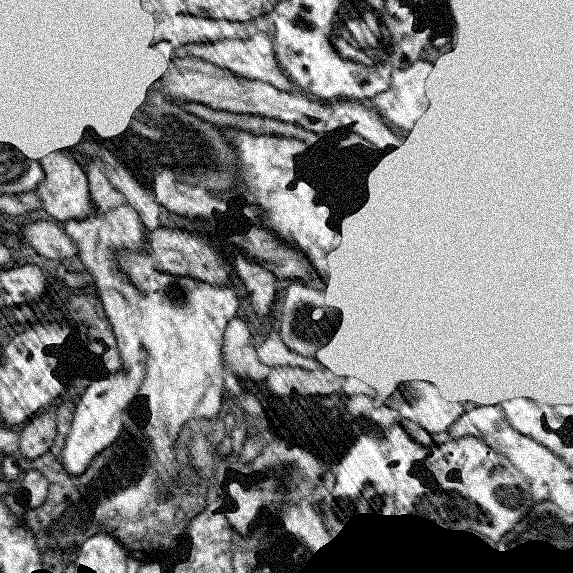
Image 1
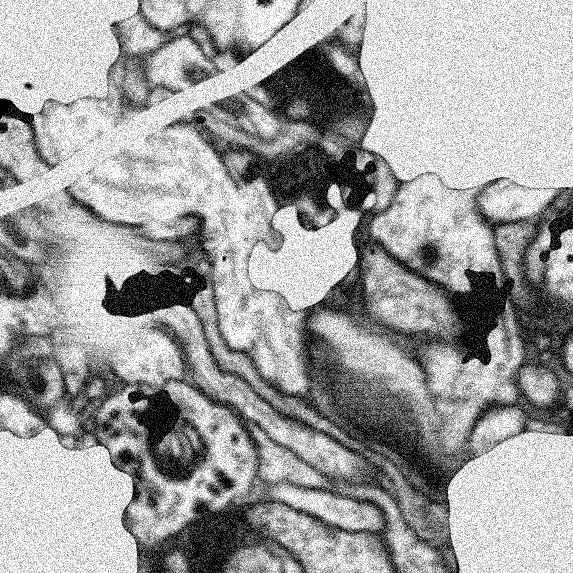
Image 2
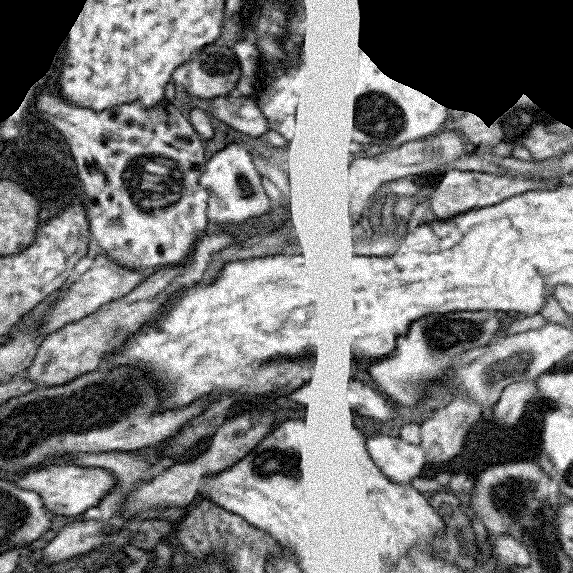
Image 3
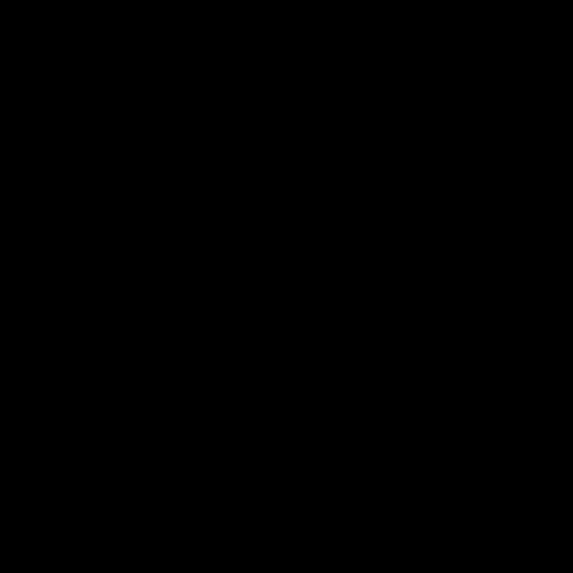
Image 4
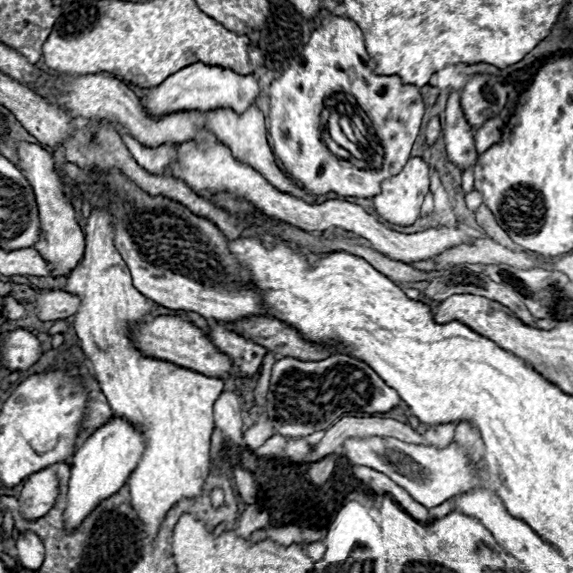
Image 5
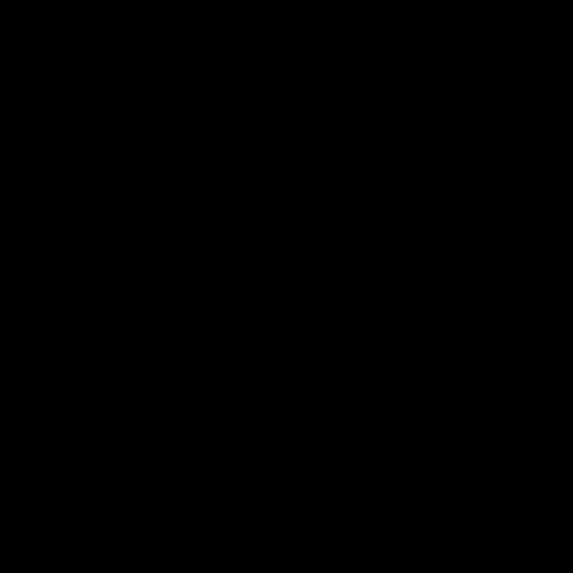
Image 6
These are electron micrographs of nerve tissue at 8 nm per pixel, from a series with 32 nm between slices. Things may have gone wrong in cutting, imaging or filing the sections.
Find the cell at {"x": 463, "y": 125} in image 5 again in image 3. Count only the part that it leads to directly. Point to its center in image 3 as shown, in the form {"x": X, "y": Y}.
{"x": 242, "y": 113}

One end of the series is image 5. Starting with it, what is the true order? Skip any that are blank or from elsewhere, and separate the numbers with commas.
5, 2, 1, 3

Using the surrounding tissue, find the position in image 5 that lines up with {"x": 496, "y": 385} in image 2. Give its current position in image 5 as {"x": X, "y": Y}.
{"x": 86, "y": 292}

